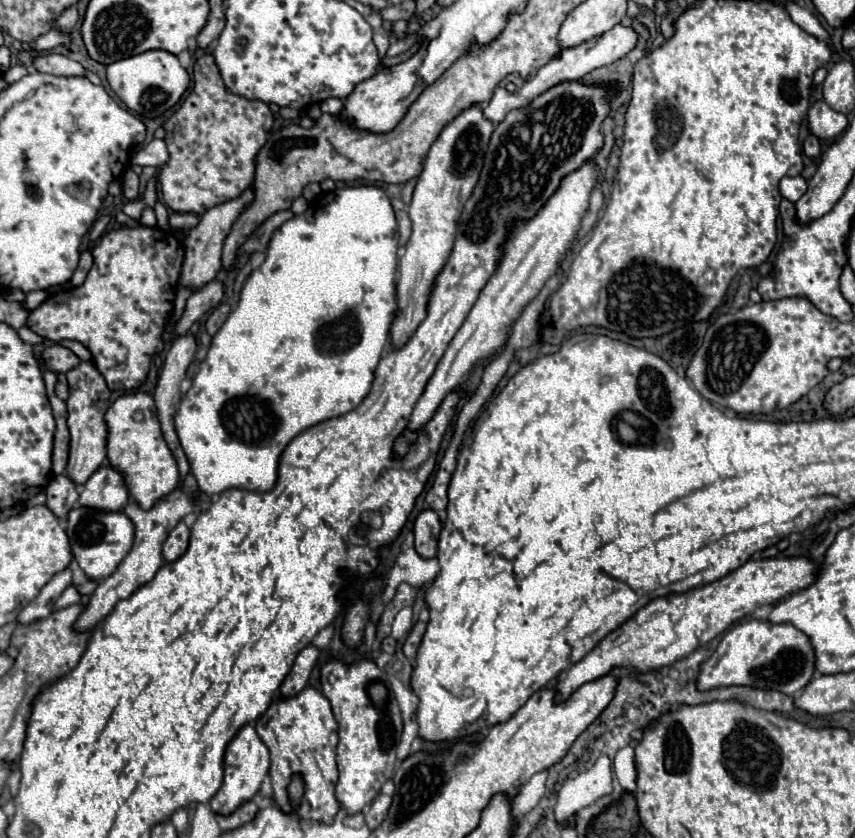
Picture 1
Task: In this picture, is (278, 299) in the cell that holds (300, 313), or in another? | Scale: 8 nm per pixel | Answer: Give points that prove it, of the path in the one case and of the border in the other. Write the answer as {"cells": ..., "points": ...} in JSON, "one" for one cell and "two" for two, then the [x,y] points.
{"cells":"one","points":[[290,309]]}

